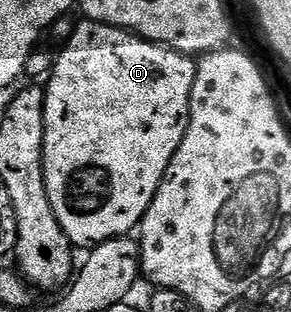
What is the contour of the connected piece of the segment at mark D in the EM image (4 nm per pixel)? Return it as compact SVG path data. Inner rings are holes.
M80 20L80 23L77 24L76 31L68 38L68 47L57 56L56 63L52 66L52 75L49 76L48 82L46 81L44 86L44 179L46 180L46 196L50 196L50 208L54 208L54 216L58 216L58 224L62 228L62 232L66 232L66 236L73 247L91 248L111 238L122 238L131 235L139 227L140 221L144 219L144 213L150 208L150 204L166 176L166 168L170 168L170 160L174 160L174 152L178 152L178 144L182 144L182 140L188 131L190 96L194 88L195 75L196 62L189 55L179 54L177 50L170 46L162 46L158 42L149 42L147 38L142 38L140 35L132 33L131 30L124 30L121 26L107 26L104 22L89 22L87 20Z

